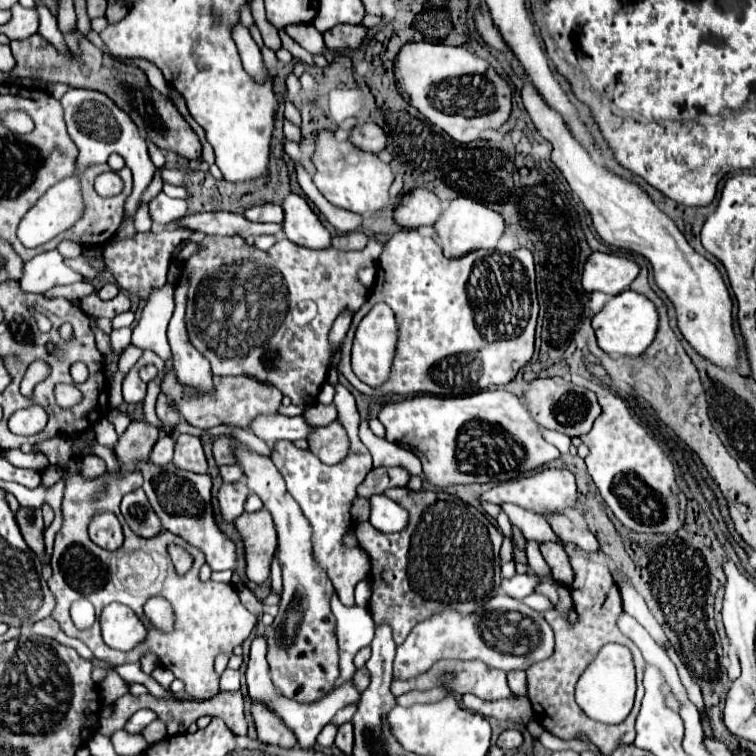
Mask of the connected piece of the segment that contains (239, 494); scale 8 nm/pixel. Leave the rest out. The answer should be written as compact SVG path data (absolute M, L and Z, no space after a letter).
M234 482L234 484L222 484L218 490L218 504L220 504L220 514L224 522L232 522L236 516L244 512L244 502L248 498L248 488L244 482Z

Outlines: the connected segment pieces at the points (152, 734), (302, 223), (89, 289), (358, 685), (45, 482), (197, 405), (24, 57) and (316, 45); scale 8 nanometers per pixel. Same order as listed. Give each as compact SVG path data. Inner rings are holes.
M154 720L152 724L148 724L144 730L142 730L142 736L144 736L144 740L152 746L152 742L156 742L156 740L160 740L160 738L166 738L166 726L164 726L164 722L160 722L160 720Z
M288 194L282 208L286 214L284 234L290 242L312 250L324 250L330 246L330 232L322 226L302 196Z
M82 280L82 282L70 284L70 286L56 286L56 288L48 290L44 296L48 296L48 298L62 296L62 298L68 298L70 302L74 302L74 300L82 300L84 296L90 296L94 292L96 292L96 288L92 286L92 282Z
M366 668L356 670L356 674L354 674L354 678L352 678L354 688L356 688L358 692L364 692L366 686L368 686L368 682L370 682L370 678L368 678L368 670L366 670Z
M50 465L41 475L41 484L43 486L52 486L62 476L63 470L58 465Z
M168 372L162 380L162 392L166 394L166 398L170 400L172 408L176 408L178 412L182 412L182 418L202 430L220 426L220 424L232 424L232 426L240 426L240 428L248 428L248 422L256 416L256 414L276 414L276 408L282 404L282 394L276 390L276 386L268 384L268 382L260 382L252 376L214 376L214 386L216 386L216 394L212 394L212 398L204 398L200 394L192 394L190 390L182 390L182 386L176 382L174 374Z
M32 34L24 40L18 40L18 42L10 42L12 44L12 54L14 54L14 60L16 60L16 66L14 70L10 72L10 80L18 80L18 78L36 78L36 80L42 80L46 84L54 84L54 82L62 82L62 84L68 84L72 88L84 88L90 80L90 74L88 74L88 68L86 64L70 54L70 52L58 52L56 46L52 46L46 38L42 38L40 34Z
M292 24L292 26L286 26L286 34L292 36L302 48L306 48L312 54L322 54L322 50L324 50L324 38L314 28L314 24Z

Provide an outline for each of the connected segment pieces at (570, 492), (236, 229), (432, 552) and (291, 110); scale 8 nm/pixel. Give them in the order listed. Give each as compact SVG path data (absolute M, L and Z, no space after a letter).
M544 468L544 470L540 470L528 478L500 482L498 486L486 490L480 496L482 502L492 502L492 504L512 502L512 504L518 504L526 510L536 510L540 514L556 514L556 512L562 512L564 508L574 508L576 498L578 498L576 478L568 468Z
M204 212L204 214L188 214L180 222L176 222L182 228L200 230L204 234L218 234L218 236L258 236L258 234L282 234L282 224L258 224L250 222L242 214L234 212Z
M392 488L384 494L388 494L388 498L408 510L410 522L406 530L386 534L376 530L369 522L361 522L357 524L355 532L360 548L370 558L368 580L372 584L372 596L368 602L368 610L376 624L388 624L392 628L392 638L396 644L402 644L410 630L432 614L438 614L448 608L460 610L462 614L474 614L488 602L488 598L496 596L502 582L500 546L504 536L484 512L458 500L456 496L450 496L448 492L412 492L408 488Z
M285 95L285 110L284 116L288 119L291 123L301 127L301 115L300 112L296 109L296 107L288 100L287 95Z

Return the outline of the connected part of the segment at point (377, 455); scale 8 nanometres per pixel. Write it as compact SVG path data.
M368 420L360 422L360 440L370 450L374 458L374 466L402 466L410 474L422 476L420 460L410 450L404 450L402 446L372 434L372 430L368 428Z

